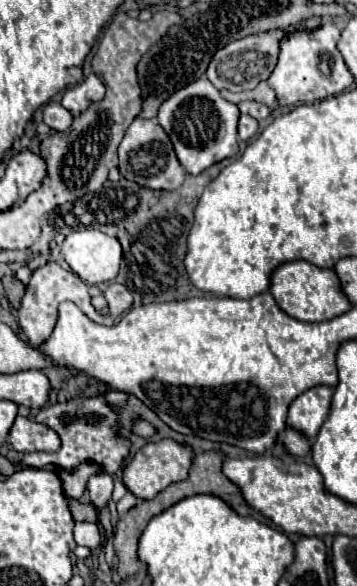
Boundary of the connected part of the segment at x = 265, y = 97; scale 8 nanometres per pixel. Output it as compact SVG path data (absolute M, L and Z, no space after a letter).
M260 81L254 89L242 91L242 93L230 93L230 91L222 89L220 95L222 95L226 101L230 101L230 103L240 103L240 101L252 99L252 101L260 101L260 103L264 103L264 105L268 105L268 107L274 107L274 105L276 105L276 95L274 95L274 91L268 87L266 81Z

